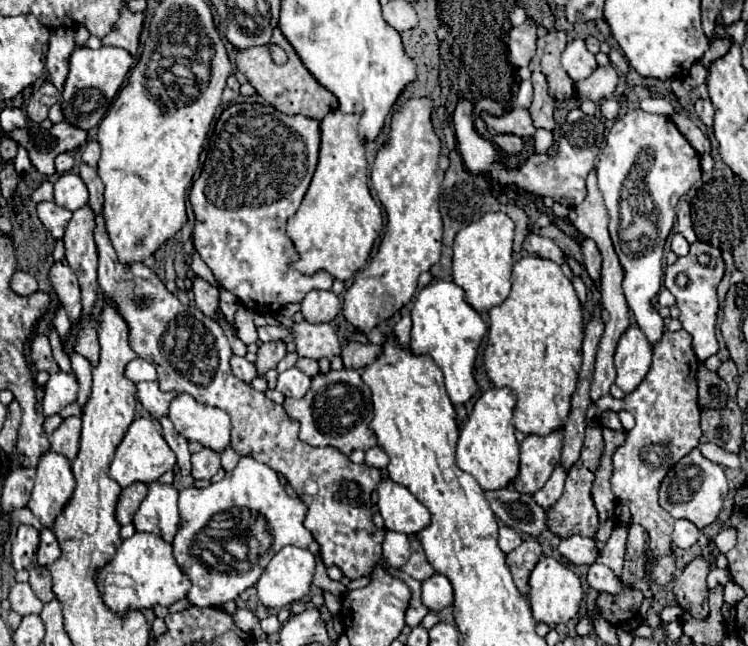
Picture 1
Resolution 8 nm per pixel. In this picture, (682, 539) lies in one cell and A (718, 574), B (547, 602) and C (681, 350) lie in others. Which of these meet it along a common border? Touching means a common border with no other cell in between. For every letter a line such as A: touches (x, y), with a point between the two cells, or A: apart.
A: apart
B: apart
C: touches (672, 531)

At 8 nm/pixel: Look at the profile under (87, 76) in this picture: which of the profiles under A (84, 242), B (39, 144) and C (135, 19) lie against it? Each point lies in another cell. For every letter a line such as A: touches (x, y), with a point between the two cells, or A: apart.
A: apart
B: touches (76, 125)
C: touches (121, 47)

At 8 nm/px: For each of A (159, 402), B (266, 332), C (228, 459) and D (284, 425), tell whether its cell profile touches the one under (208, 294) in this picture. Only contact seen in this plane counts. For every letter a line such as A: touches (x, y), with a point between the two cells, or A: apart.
A: apart
B: apart
C: apart
D: touches (204, 312)

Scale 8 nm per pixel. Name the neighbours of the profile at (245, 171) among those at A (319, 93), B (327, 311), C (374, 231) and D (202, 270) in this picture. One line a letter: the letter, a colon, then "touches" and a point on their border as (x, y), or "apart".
A: touches (291, 114)
B: touches (313, 290)
C: touches (296, 211)
D: touches (209, 267)

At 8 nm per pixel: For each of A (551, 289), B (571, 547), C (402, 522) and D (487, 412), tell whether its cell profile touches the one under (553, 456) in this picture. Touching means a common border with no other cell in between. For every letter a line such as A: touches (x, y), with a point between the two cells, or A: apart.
A: touches (544, 435)
B: apart
C: apart
D: touches (519, 462)

